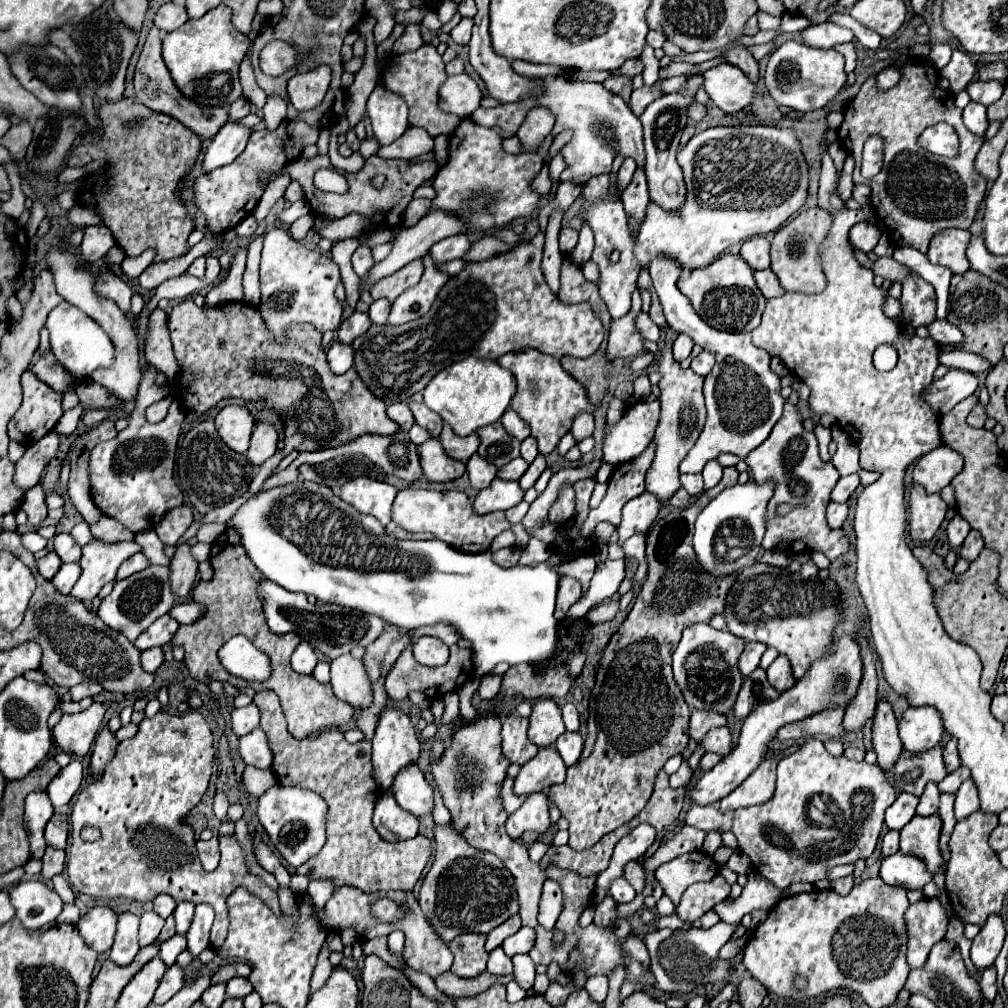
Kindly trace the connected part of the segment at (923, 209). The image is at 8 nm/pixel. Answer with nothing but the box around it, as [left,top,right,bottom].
[838,56,986,252]

